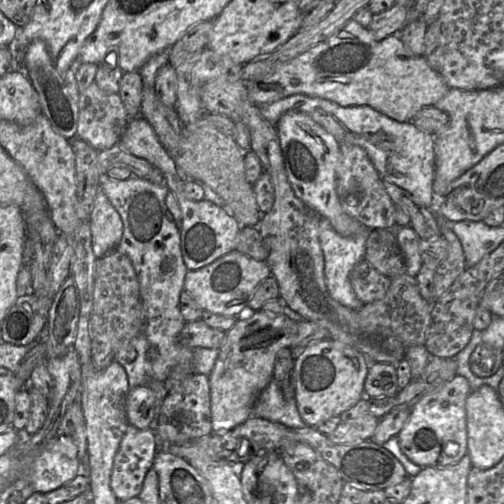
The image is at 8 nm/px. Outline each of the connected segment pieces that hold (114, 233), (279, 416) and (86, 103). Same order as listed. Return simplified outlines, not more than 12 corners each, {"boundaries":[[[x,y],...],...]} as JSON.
{"boundaries":[[[101,188],[89,217],[96,259],[117,249],[123,224]],[[272,380],[258,395],[250,417],[293,429],[307,426],[295,396],[286,398]],[[79,93],[77,136],[96,151],[128,122],[119,93]]]}

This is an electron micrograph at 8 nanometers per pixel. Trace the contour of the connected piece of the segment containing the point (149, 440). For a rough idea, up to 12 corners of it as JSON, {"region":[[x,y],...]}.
{"region":[[128,426],[114,457],[111,489],[139,496],[159,445],[153,427]]}

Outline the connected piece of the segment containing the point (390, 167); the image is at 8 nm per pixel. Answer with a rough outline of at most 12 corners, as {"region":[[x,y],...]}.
{"region":[[294,94],[260,108],[309,115],[362,147],[384,181],[432,205],[435,136],[369,105]]}

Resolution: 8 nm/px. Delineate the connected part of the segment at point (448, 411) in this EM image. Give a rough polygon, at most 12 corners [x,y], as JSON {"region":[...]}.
{"region":[[455,375],[412,408],[398,435],[421,467],[466,454],[466,378]]}

